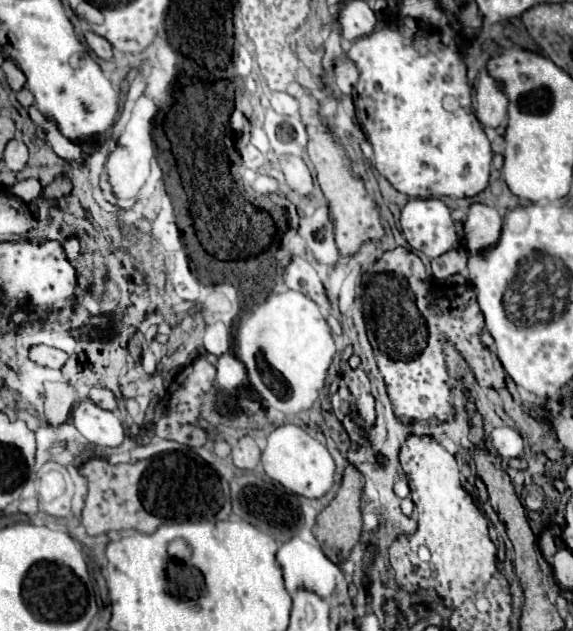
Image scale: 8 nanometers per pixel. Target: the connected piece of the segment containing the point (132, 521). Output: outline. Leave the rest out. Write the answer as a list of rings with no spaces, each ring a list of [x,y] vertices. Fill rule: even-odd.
[[[88,459],[80,467],[80,475],[88,481],[88,495],[86,505],[82,509],[82,525],[88,531],[88,535],[102,535],[108,531],[122,531],[122,529],[136,529],[142,533],[154,533],[164,521],[156,515],[150,515],[148,511],[142,511],[142,503],[138,499],[140,489],[140,477],[142,467],[148,467],[148,463],[128,463],[128,465],[112,465],[106,459]]]

